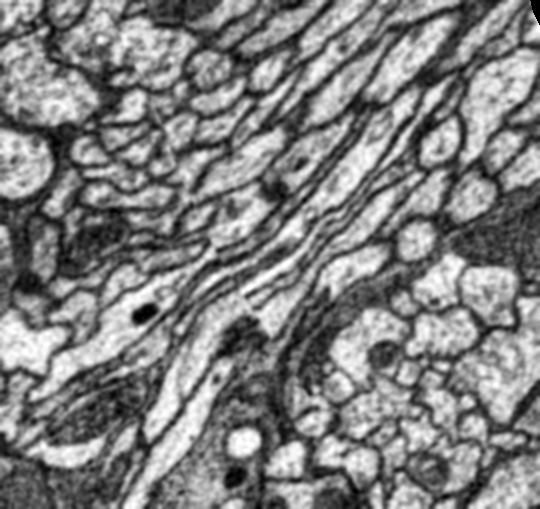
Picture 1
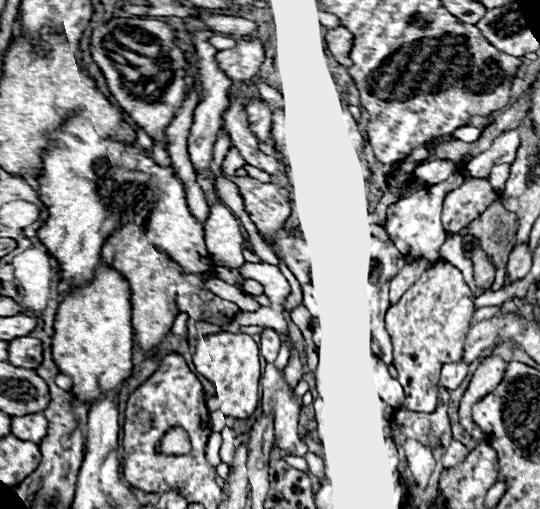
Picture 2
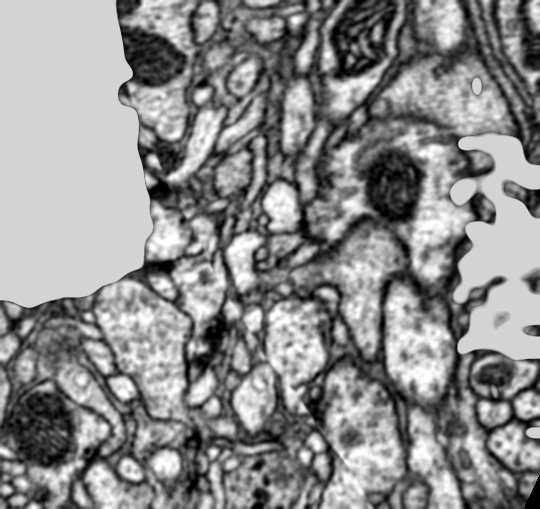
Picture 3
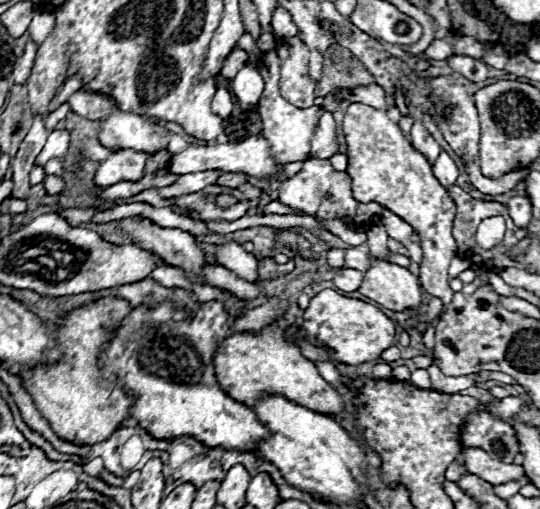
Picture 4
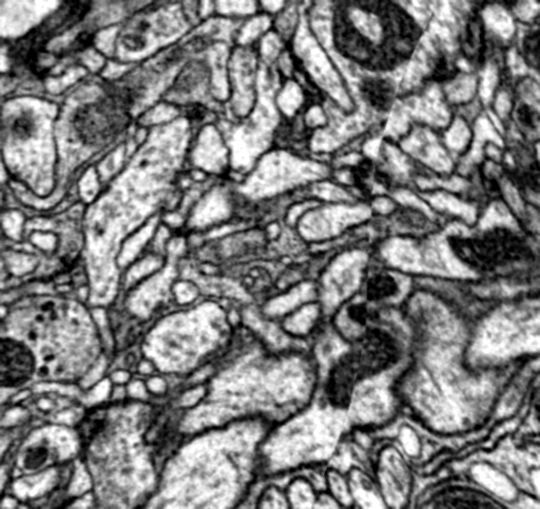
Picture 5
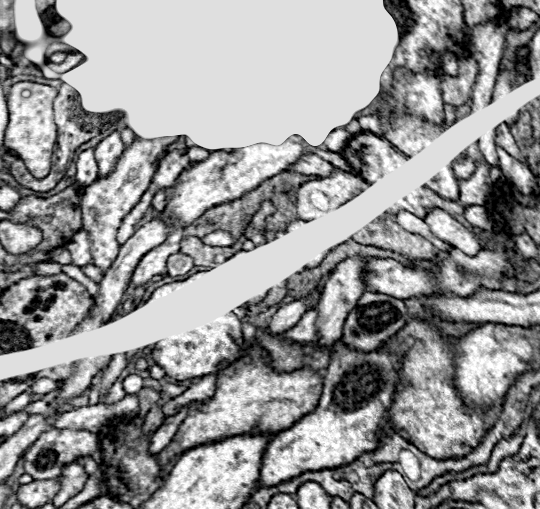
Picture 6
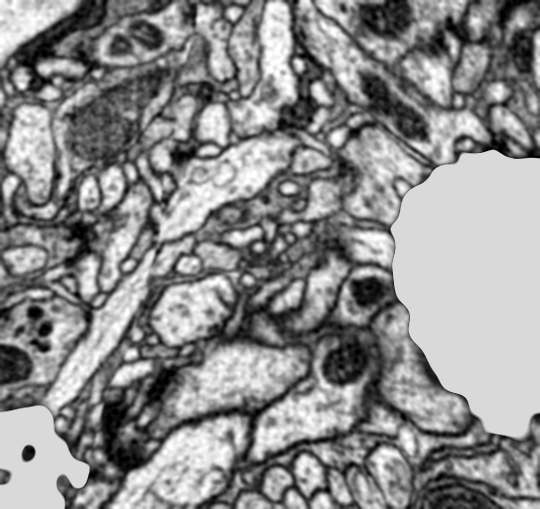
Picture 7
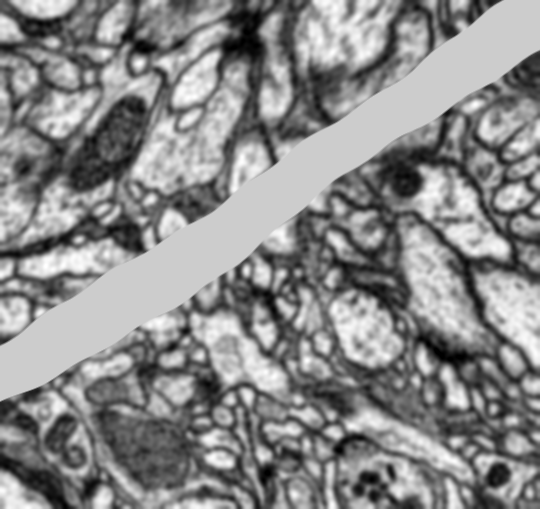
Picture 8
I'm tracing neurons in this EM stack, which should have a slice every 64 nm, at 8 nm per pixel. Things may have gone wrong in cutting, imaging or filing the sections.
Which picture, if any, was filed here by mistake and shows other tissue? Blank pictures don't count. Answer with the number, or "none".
1

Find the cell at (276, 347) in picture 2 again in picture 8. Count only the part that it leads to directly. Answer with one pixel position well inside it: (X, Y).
(322, 342)

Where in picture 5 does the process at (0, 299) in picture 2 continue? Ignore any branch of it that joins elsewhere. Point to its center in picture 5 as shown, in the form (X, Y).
(338, 488)

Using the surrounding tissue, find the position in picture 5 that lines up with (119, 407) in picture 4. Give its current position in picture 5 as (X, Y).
(423, 395)

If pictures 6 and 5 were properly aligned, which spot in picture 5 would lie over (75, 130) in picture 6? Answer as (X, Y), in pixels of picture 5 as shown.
(76, 150)

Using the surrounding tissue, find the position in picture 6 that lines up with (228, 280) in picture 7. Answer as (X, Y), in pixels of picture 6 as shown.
(235, 317)

